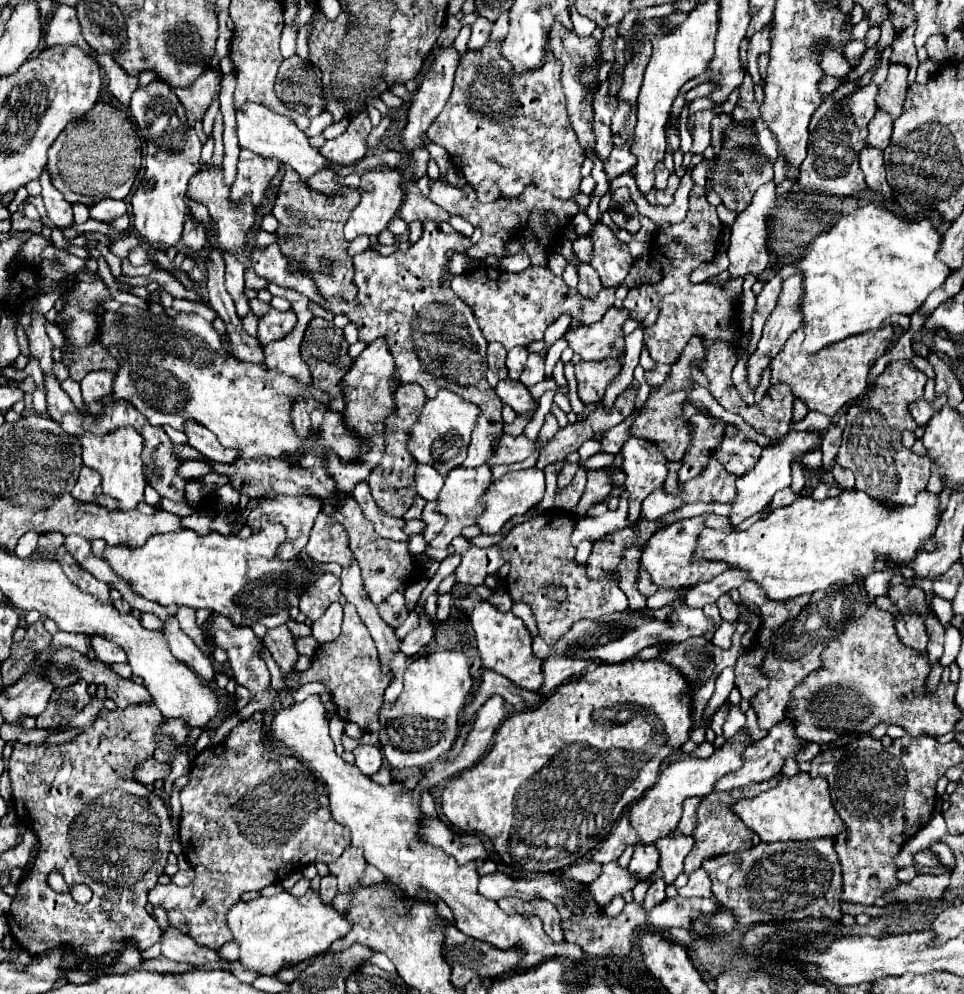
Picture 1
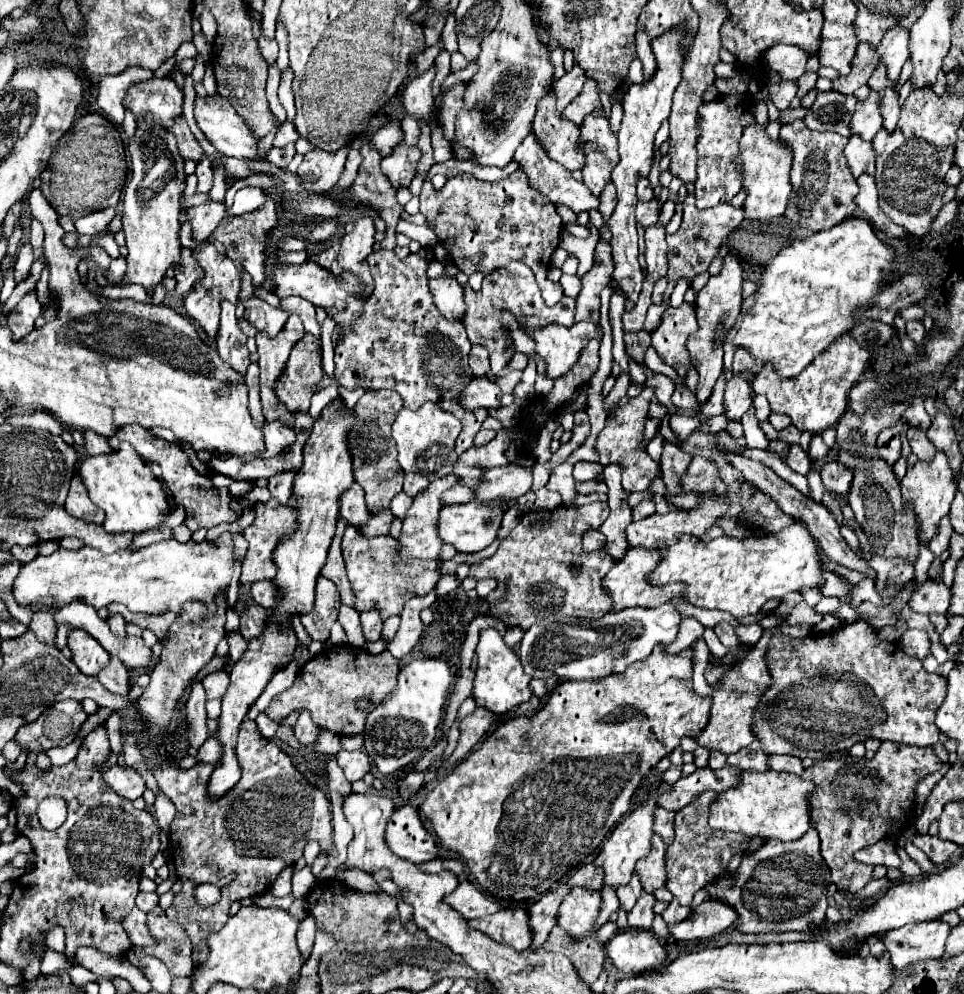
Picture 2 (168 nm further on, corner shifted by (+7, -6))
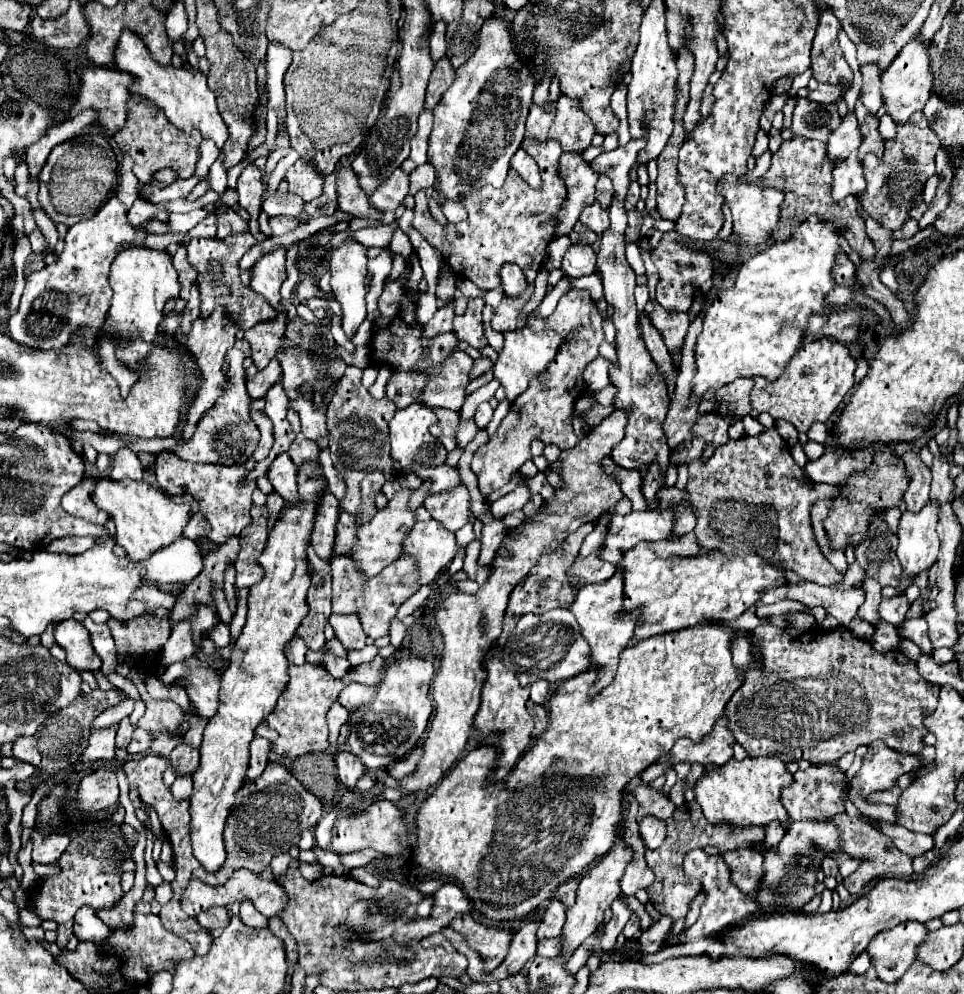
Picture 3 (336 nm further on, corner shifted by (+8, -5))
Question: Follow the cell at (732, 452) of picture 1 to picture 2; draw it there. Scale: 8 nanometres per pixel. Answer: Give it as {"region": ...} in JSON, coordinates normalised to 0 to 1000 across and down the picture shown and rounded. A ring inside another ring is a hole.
{"region":[[[724,458],[718,462],[712,478],[707,480],[707,490],[710,494],[726,494],[730,498],[734,496],[749,498],[755,490],[745,476],[747,476],[747,470],[739,462]]]}

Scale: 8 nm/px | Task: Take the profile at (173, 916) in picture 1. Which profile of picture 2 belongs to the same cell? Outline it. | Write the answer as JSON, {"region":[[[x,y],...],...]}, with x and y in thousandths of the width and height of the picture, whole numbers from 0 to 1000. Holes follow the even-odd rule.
{"region":[[[166,912],[154,919],[154,933],[156,939],[164,945],[164,951],[151,953],[149,957],[170,967],[178,983],[197,981],[197,977],[201,977],[201,969],[197,963],[199,951],[191,933],[183,927],[176,927]]]}

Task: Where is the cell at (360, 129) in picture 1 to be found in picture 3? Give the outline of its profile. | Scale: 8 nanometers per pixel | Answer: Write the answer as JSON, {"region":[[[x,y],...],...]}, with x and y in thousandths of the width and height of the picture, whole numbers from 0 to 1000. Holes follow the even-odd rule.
{"region":[[[308,161],[296,175],[296,181],[300,185],[300,193],[312,197],[316,203],[323,203],[325,199],[333,197],[335,183],[333,175],[329,175],[316,161]]]}

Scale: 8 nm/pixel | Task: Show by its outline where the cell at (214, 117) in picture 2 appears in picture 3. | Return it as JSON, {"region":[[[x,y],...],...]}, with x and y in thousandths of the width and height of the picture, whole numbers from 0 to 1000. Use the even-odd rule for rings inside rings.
{"region":[[[128,30],[123,36],[123,42],[121,42],[121,48],[119,48],[121,70],[128,70],[140,78],[136,85],[136,95],[148,95],[161,107],[165,107],[171,113],[171,117],[175,119],[175,123],[179,123],[184,129],[188,129],[196,135],[200,129],[204,129],[211,135],[211,139],[217,139],[227,149],[231,149],[231,145],[235,141],[235,127],[225,113],[223,95],[217,91],[213,74],[200,66],[196,66],[196,68],[192,68],[192,66],[179,68],[177,64],[167,66],[165,62],[161,62],[157,58],[155,50],[148,44],[150,42],[140,32]]]}

